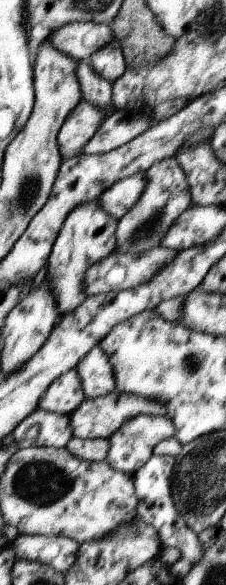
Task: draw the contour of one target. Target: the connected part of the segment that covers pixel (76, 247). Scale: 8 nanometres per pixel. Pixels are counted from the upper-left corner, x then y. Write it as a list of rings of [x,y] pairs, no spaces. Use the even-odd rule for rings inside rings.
[[[96,201],[77,205],[65,219],[59,236],[53,245],[47,263],[44,282],[50,287],[60,318],[81,306],[88,297],[85,275],[87,269],[100,263],[116,250],[116,220],[101,210]]]

